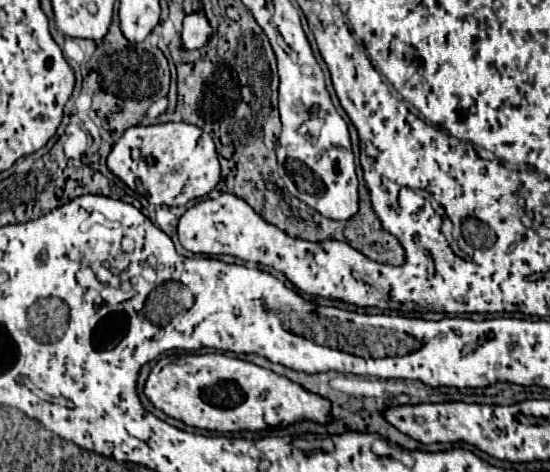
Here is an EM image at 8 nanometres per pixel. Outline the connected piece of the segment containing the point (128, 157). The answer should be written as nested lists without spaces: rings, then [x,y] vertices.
[[[189,123],[129,127],[113,145],[107,167],[149,203],[169,207],[185,205],[191,199],[207,195],[221,179],[221,167],[211,135]]]

